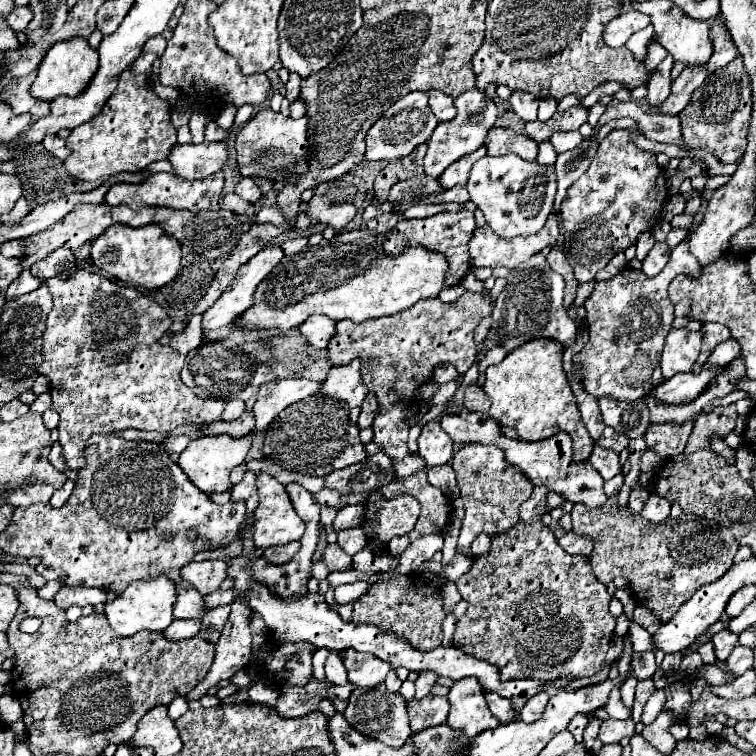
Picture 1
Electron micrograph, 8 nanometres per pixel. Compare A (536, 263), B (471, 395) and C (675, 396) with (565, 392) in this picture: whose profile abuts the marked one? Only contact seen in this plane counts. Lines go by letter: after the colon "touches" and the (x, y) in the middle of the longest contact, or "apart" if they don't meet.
A: touches (539, 337)
B: touches (487, 397)
C: apart

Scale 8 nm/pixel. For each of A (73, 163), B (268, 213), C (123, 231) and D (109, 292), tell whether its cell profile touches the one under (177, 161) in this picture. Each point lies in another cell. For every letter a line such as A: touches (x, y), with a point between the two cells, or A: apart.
A: touches (169, 150)
B: apart
C: apart
D: apart

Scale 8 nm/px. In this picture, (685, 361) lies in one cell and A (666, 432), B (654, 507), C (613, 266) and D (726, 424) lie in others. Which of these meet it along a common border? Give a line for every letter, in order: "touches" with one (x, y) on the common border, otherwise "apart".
A: apart
B: apart
C: apart
D: apart

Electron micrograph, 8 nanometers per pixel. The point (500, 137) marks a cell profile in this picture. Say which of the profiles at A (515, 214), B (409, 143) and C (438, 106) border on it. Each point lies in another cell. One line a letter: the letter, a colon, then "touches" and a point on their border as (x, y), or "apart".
A: touches (512, 153)
B: apart
C: apart

